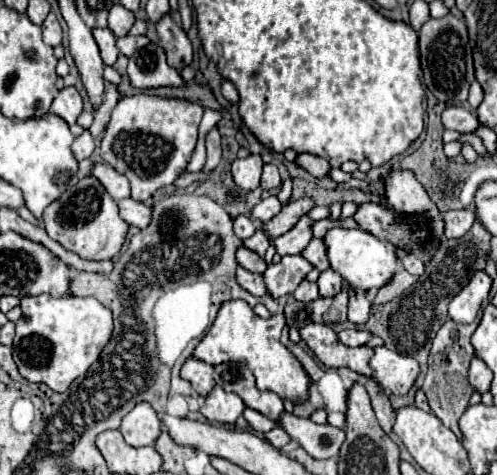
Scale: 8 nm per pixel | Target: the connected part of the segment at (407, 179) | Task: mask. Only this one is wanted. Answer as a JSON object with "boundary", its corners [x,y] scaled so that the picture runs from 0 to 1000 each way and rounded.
{"boundary":[[[783,358],[775,371],[767,371],[775,421],[807,451],[851,451],[867,463],[871,501],[859,526],[867,526],[883,497],[891,493],[891,463],[883,459],[883,442],[847,392],[847,383],[831,371],[823,358]]]}

